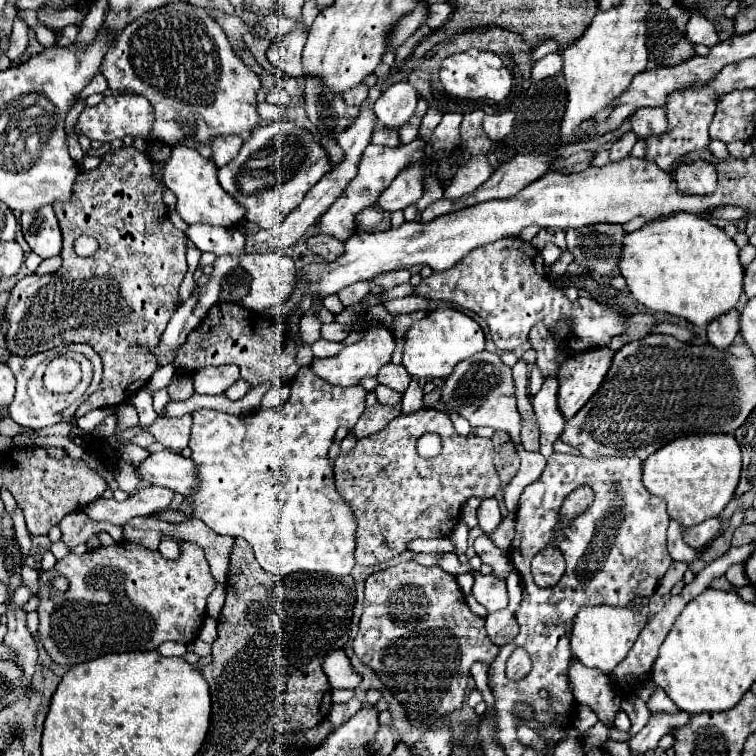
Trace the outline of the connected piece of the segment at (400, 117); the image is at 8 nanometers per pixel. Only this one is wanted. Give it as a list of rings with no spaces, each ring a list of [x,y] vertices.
[[[394,83],[378,97],[374,109],[380,109],[380,121],[388,129],[398,131],[414,117],[416,103],[418,95],[410,83]]]

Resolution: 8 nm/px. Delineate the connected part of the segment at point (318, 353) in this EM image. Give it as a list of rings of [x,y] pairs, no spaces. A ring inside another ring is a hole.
[[[319,339],[311,345],[313,355],[318,358],[333,357],[343,348],[340,342],[330,342],[325,339]]]

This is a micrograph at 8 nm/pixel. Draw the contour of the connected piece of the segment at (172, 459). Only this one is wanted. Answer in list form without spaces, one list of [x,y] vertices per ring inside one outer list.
[[[168,449],[160,453],[152,453],[138,467],[138,473],[140,473],[140,479],[150,481],[152,485],[158,485],[158,487],[168,487],[186,499],[194,497],[200,487],[200,477],[196,473],[194,461]]]

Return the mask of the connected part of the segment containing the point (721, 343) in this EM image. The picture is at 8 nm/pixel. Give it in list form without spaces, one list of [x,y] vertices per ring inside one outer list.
[[[730,311],[730,315],[722,315],[718,323],[710,323],[708,341],[716,349],[726,349],[734,343],[734,337],[738,335],[738,315],[738,311]]]

